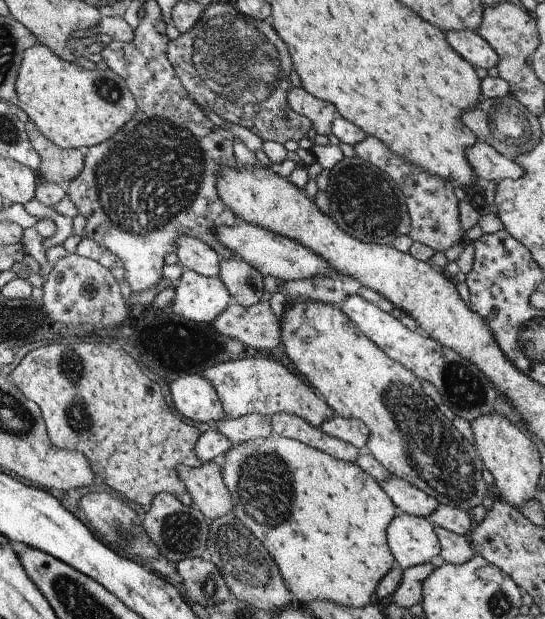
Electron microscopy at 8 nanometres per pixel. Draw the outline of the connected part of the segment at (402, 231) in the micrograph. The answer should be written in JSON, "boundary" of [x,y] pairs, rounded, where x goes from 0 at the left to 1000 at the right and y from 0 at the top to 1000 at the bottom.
{"boundary":[[[655,252],[629,254],[607,273],[607,296],[598,307],[607,313],[606,347],[648,384],[672,393],[719,396],[730,381],[750,378],[754,354],[745,317],[694,268]]]}

